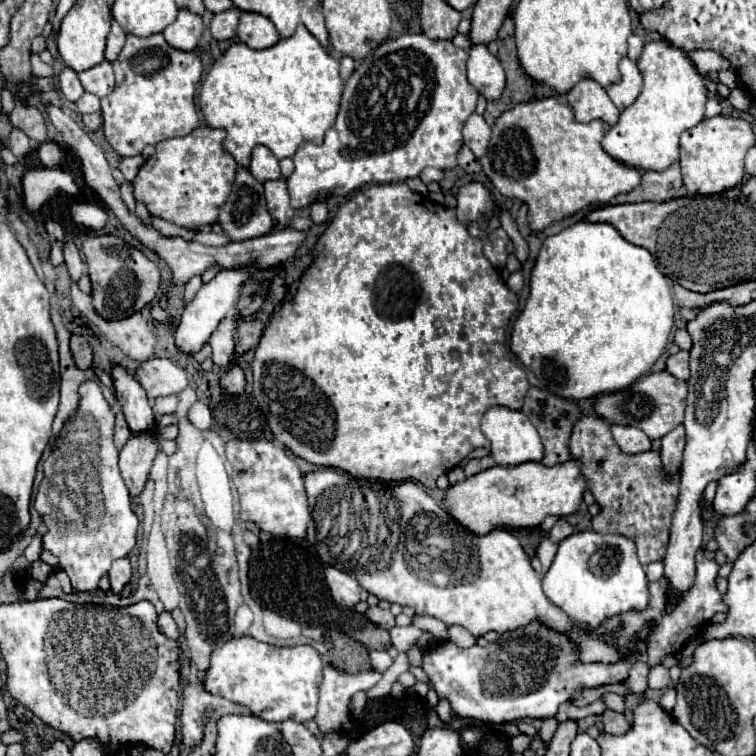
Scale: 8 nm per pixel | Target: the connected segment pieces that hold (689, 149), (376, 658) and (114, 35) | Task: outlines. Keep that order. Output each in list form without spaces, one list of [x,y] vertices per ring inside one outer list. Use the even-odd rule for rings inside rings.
[[[715,116],[701,120],[695,128],[681,136],[681,174],[689,194],[715,194],[741,184],[745,176],[743,158],[755,144],[755,134],[745,120]]]
[[[373,650],[369,656],[371,656],[371,666],[379,672],[385,672],[393,664],[393,658],[385,650]]]
[[[113,20],[111,22],[111,32],[109,32],[109,36],[107,36],[107,48],[105,48],[105,60],[109,60],[109,62],[113,62],[117,56],[119,56],[119,52],[123,50],[123,46],[125,46],[125,32],[123,32],[123,28]]]

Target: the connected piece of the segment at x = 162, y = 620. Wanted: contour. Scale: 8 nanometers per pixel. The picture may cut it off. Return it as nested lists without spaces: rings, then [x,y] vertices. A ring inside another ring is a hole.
[[[169,612],[159,614],[157,624],[159,624],[159,630],[161,630],[167,638],[171,638],[171,640],[175,640],[175,642],[181,638],[181,630],[177,628],[177,624],[175,624],[175,620],[171,618],[171,614],[169,614]]]

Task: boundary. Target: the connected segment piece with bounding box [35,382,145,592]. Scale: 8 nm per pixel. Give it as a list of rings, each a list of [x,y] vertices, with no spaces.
[[[85,382],[79,388],[81,404],[75,416],[71,416],[59,438],[55,440],[55,448],[51,456],[45,460],[45,478],[39,486],[35,496],[35,510],[41,514],[49,532],[43,536],[43,548],[59,558],[61,568],[71,578],[71,586],[75,592],[89,592],[95,590],[99,580],[109,572],[111,562],[117,558],[128,558],[128,554],[135,548],[137,540],[137,526],[139,520],[133,512],[133,505],[140,505],[143,515],[145,510],[139,502],[139,495],[131,498],[121,474],[119,474],[119,452],[113,444],[113,422],[115,414],[111,412],[107,400],[101,394],[97,382]]]

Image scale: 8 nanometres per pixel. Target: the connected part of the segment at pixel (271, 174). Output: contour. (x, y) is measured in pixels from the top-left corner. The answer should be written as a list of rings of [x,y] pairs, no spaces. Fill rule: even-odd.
[[[255,146],[249,170],[259,182],[269,182],[269,180],[281,178],[279,160],[273,156],[273,152],[267,146]]]

